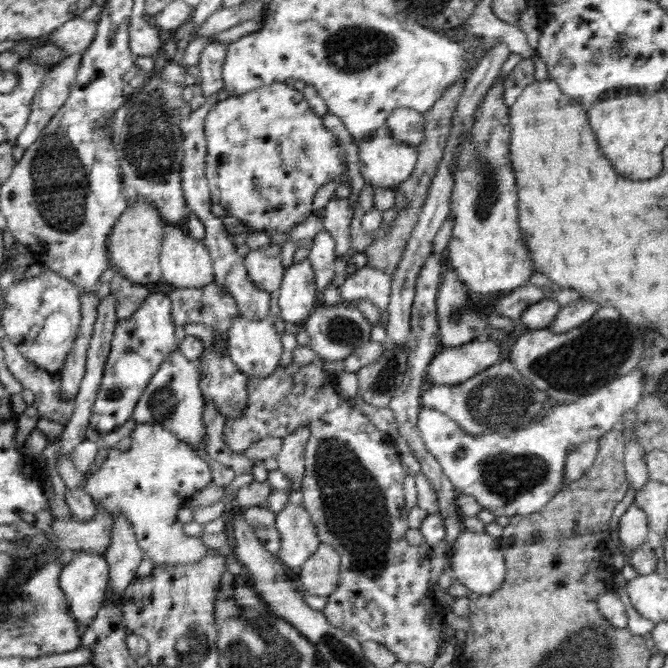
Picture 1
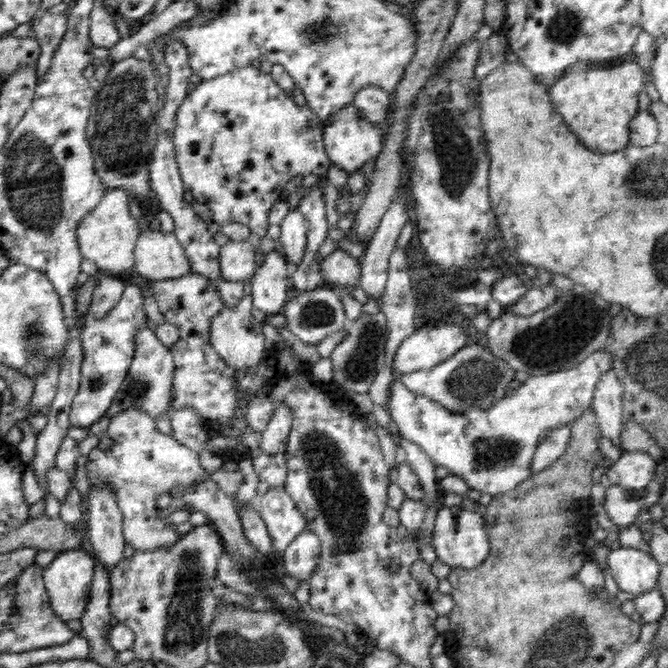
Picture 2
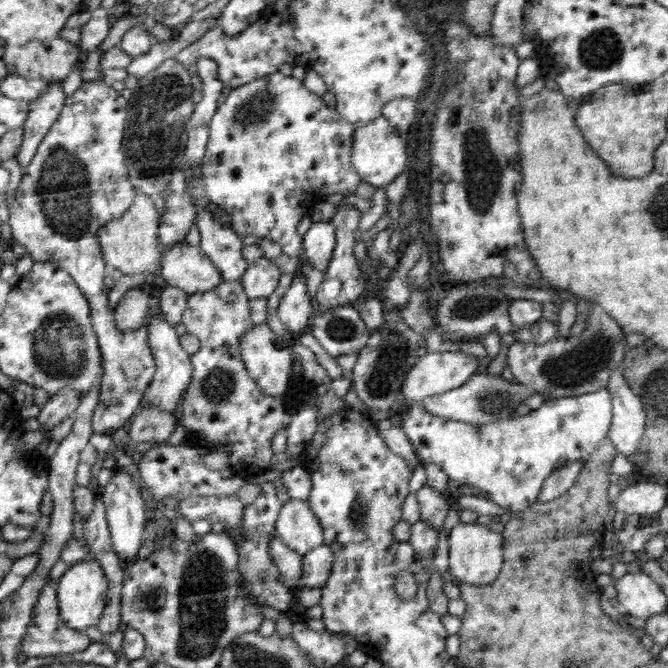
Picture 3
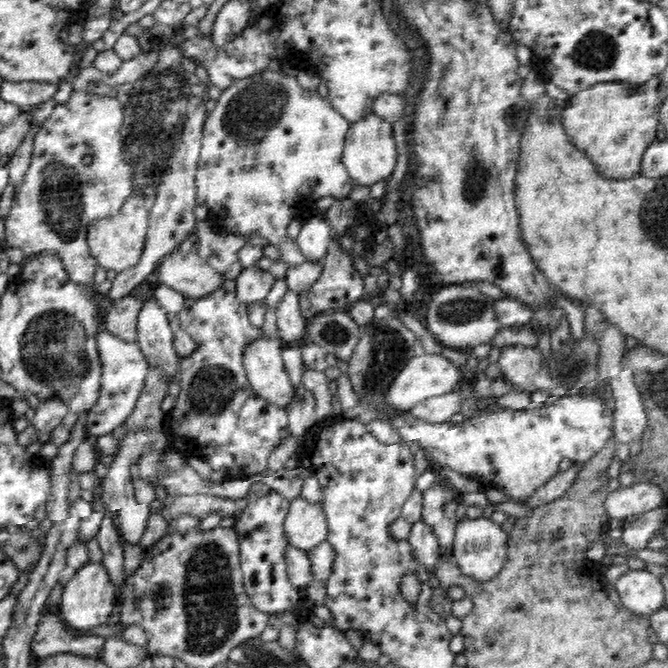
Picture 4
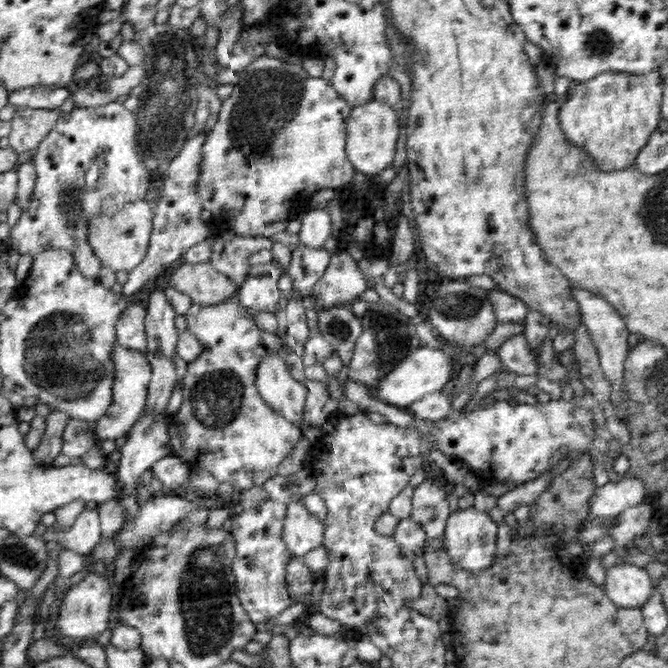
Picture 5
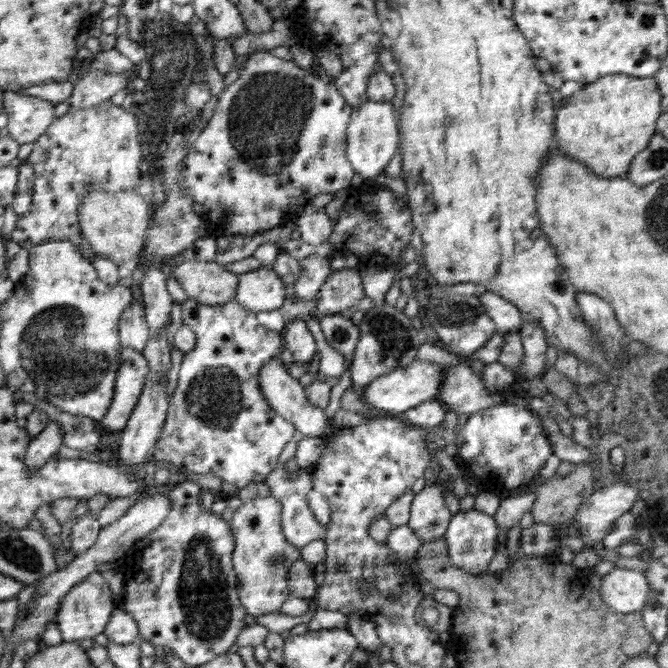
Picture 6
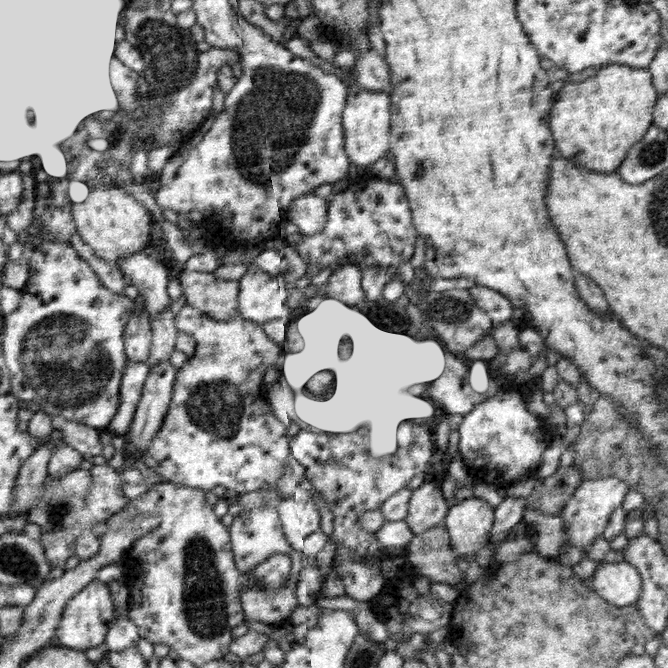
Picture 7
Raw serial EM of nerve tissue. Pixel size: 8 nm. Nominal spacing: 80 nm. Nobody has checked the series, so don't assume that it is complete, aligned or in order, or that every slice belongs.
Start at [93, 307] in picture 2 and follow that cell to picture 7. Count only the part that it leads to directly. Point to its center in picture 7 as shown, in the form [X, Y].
[139, 335]

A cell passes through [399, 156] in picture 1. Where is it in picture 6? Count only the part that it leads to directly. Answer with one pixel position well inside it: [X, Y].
[374, 134]

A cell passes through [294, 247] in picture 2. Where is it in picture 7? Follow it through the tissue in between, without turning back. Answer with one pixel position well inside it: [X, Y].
[310, 214]

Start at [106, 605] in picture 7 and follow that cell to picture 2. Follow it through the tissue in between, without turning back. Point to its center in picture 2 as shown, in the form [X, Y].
[68, 579]

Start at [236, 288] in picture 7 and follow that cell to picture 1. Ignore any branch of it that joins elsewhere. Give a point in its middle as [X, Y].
[186, 264]

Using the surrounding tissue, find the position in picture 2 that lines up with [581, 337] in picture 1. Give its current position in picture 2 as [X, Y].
[557, 313]

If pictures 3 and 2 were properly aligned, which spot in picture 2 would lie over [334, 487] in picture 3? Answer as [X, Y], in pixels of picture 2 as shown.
[315, 472]

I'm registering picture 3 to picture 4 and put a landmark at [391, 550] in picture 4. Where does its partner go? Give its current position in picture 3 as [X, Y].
[385, 551]

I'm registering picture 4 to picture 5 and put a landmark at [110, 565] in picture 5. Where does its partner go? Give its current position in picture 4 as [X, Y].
[114, 558]

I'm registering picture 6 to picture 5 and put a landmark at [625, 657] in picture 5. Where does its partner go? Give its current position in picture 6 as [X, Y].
[627, 663]

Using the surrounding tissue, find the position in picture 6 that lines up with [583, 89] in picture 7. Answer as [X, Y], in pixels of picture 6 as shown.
[584, 95]

